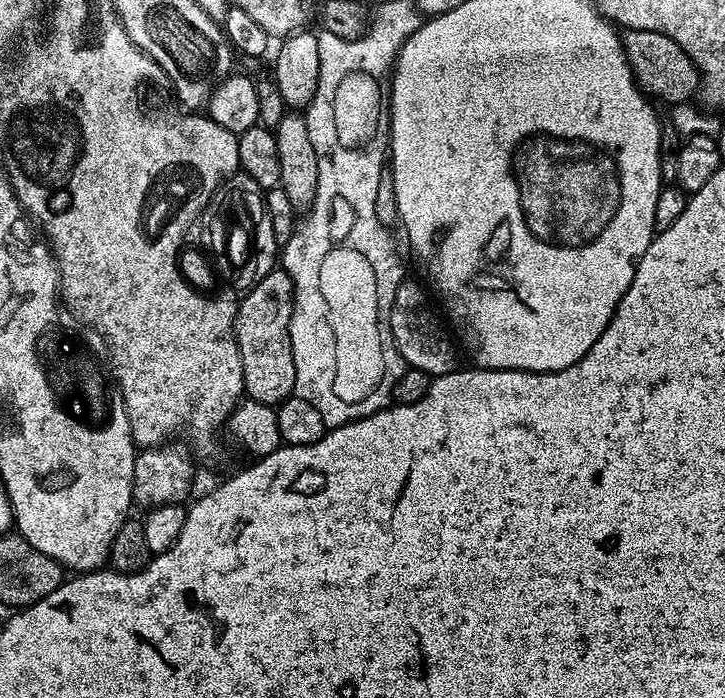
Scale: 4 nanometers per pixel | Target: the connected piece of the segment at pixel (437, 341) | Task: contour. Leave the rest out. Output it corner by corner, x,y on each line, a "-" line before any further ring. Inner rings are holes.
405,278
397,288
394,296
393,308
390,310
390,320
393,340
397,350
407,364
408,368
417,368
426,371
432,378
444,376
447,372
457,371
456,348
453,337
440,329
440,320
424,293
424,288
416,280
-
452,340
453,344
452,345
-
456,347
456,348
455,348

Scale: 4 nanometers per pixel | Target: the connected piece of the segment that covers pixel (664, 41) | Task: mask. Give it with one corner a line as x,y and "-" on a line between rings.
630,28
623,33
621,40
624,44
624,52
628,55
628,65
632,67
632,75
636,78
641,92
649,97
657,96
665,100
668,106
675,104
686,104
699,93
700,71
698,66
674,42
674,38
666,38
666,34
655,32
649,28

